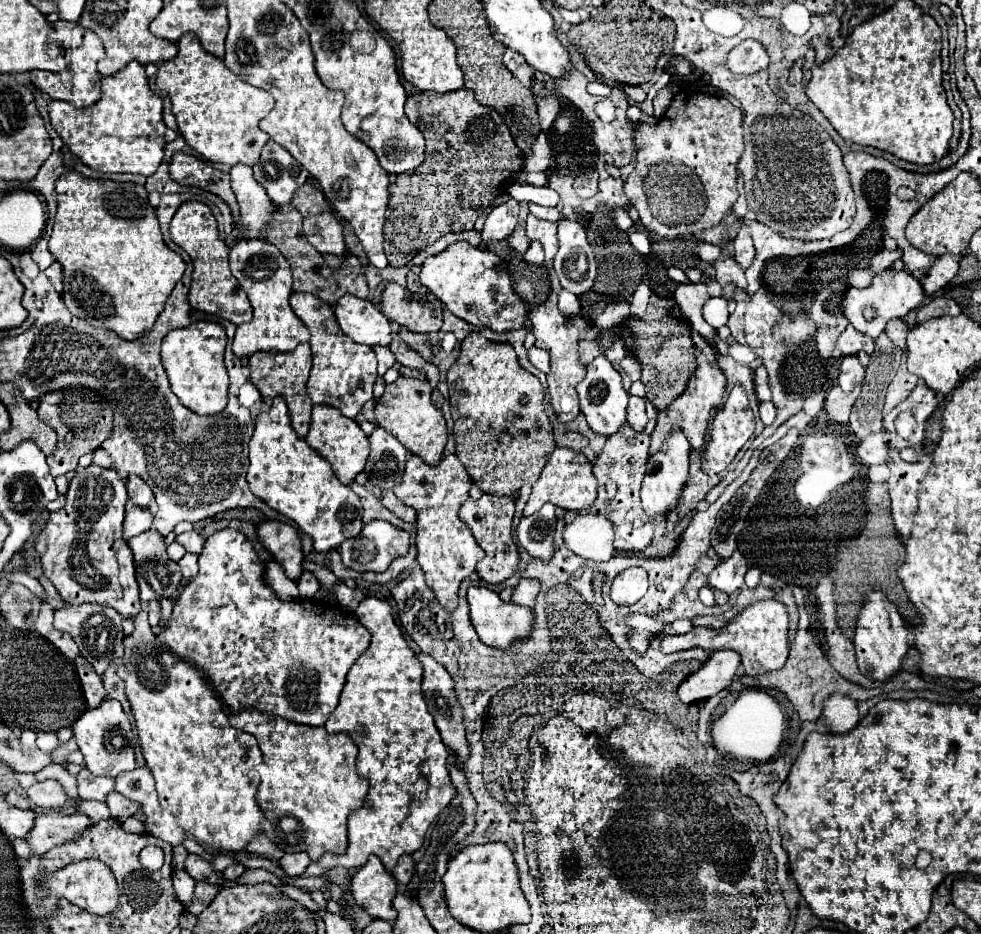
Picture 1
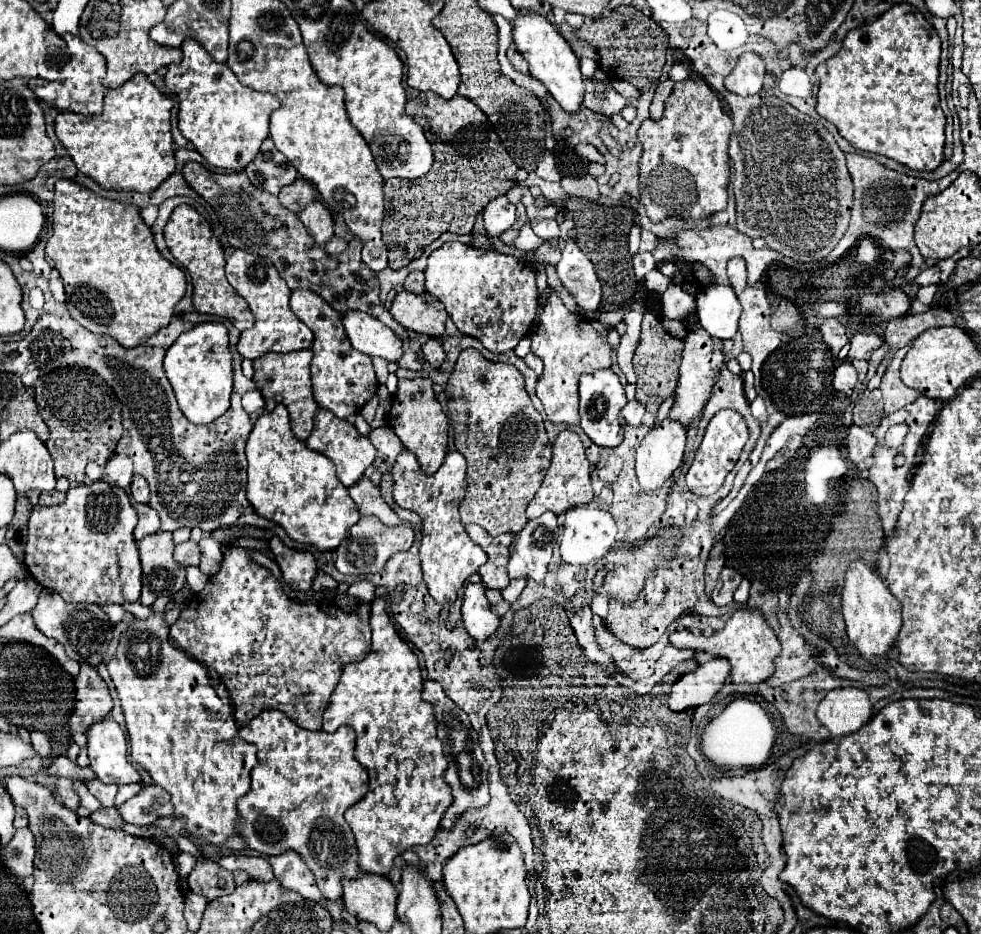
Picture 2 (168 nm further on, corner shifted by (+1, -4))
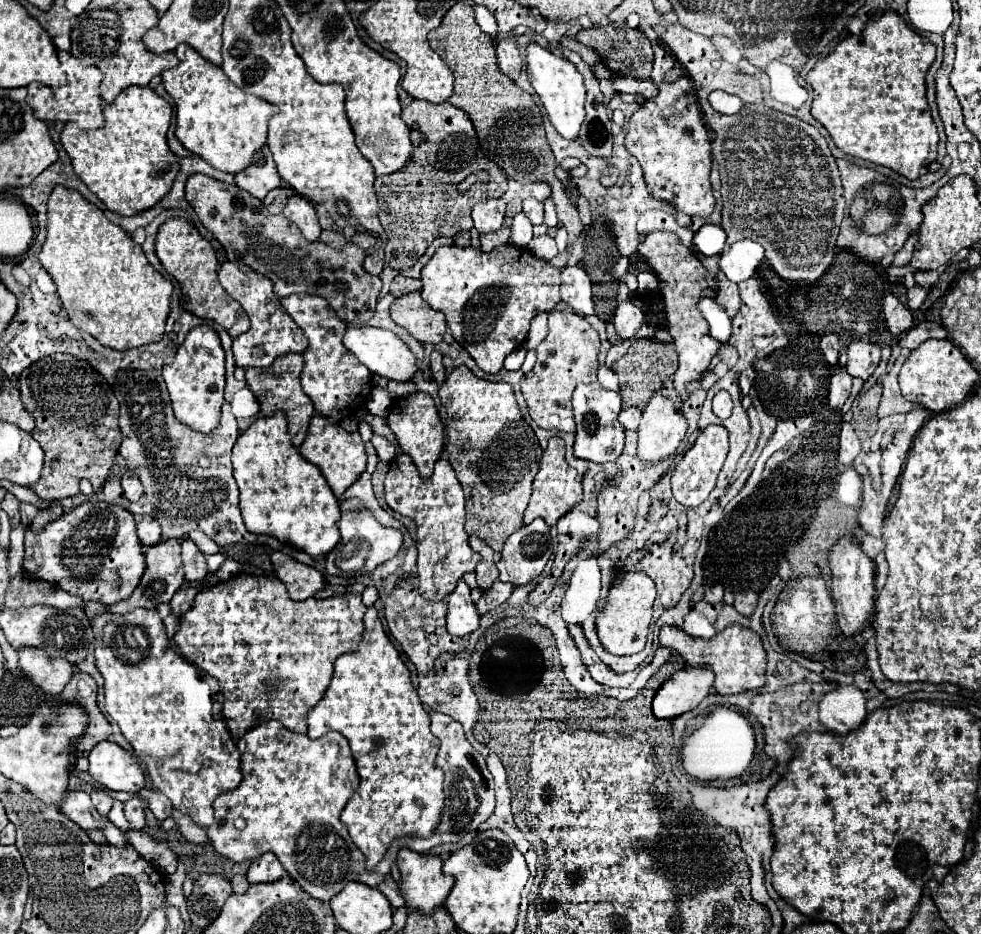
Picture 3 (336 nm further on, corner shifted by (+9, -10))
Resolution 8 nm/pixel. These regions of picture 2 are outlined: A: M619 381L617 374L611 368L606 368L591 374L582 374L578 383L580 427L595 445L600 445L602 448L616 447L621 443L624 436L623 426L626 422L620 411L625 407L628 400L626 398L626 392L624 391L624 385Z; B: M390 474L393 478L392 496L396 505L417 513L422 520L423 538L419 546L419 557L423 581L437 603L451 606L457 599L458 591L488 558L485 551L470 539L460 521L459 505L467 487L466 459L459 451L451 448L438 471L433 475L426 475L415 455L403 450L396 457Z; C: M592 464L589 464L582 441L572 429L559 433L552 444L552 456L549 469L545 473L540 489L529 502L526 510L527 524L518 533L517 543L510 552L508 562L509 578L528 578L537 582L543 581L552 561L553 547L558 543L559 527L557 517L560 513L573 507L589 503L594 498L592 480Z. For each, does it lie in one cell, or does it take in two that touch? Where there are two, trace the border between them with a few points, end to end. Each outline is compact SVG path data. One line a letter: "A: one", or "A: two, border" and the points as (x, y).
A: one
B: one
C: two, border (558, 515), (551, 510), (545, 510), (538, 516), (528, 520)

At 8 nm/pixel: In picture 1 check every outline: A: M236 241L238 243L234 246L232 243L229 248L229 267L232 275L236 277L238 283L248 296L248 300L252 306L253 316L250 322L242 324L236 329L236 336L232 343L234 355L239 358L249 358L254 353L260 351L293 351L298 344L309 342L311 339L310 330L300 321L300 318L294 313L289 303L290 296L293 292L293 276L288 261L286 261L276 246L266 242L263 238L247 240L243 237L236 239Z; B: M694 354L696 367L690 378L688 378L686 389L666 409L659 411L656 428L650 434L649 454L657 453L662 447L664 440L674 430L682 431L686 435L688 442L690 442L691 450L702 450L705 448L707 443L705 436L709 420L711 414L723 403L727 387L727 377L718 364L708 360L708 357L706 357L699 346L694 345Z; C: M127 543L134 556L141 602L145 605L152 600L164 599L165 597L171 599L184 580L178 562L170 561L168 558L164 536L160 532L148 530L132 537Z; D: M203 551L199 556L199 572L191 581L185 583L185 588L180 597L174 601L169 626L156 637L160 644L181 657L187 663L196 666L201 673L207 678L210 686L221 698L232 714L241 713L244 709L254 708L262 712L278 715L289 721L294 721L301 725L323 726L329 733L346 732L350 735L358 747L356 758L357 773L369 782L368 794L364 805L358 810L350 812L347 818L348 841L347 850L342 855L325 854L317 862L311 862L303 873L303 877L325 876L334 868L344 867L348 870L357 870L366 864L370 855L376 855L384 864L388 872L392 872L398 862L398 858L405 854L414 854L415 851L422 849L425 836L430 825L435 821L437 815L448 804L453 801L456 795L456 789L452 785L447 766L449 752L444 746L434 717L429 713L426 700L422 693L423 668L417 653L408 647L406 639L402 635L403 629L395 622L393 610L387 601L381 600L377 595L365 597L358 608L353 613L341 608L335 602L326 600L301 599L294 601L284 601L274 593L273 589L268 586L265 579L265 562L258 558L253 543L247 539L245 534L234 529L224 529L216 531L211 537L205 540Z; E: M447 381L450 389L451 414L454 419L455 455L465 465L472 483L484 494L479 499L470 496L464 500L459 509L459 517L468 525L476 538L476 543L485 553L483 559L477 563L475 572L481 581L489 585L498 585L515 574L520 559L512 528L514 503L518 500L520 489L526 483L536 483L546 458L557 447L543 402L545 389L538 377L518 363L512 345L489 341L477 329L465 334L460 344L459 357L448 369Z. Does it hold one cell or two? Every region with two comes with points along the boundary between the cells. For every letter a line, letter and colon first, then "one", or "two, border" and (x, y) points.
A: one
B: one
C: one
D: two, border (353, 612), (369, 633), (370, 642), (347, 670), (337, 703), (323, 726)
E: two, border (484, 494), (505, 495), (514, 502)

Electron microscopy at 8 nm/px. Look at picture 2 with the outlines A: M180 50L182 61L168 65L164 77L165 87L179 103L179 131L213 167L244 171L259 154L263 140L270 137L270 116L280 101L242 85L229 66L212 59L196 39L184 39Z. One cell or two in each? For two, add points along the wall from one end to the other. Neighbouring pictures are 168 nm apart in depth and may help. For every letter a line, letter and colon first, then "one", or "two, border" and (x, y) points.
A: one

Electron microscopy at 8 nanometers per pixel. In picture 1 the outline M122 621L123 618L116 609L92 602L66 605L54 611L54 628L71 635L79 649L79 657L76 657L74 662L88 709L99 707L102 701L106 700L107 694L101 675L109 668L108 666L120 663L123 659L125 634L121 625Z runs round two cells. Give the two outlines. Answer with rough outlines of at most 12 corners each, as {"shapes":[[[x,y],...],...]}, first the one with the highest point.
{"shapes":[[[92,602],[56,609],[98,676],[123,659],[123,618]],[[84,657],[75,668],[87,708],[99,707],[107,698],[102,676]]]}

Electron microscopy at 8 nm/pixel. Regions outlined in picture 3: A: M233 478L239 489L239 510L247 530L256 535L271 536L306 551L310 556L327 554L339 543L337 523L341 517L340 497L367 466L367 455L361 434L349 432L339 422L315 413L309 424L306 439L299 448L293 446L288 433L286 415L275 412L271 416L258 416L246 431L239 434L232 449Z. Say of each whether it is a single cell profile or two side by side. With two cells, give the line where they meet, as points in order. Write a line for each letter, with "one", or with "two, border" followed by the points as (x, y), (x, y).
A: two, border (299, 448), (298, 452), (318, 468), (338, 500)

